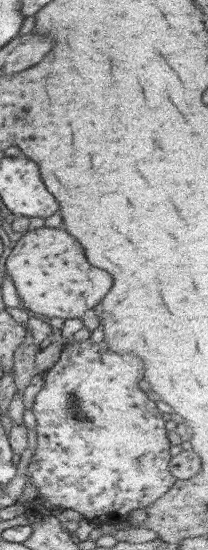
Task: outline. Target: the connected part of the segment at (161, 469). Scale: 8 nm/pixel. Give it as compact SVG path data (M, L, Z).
M89 339L82 342L65 342L60 350L59 358L50 369L42 373L44 380L43 388L35 395L34 410L32 415L36 418L36 449L34 455L30 458L30 463L26 467L26 475L28 481L38 493L38 497L30 505L37 505L43 511L43 505L55 505L59 509L72 509L76 513L86 515L87 520L94 517L124 517L134 509L146 509L155 499L162 497L172 487L176 479L170 474L168 463L171 455L169 448L171 445L167 439L166 421L160 411L154 405L154 402L148 401L148 397L144 393L134 393L138 391L138 381L144 379L143 365L141 359L135 357L131 353L114 353L108 349L106 342L102 340L98 343L92 343Z

